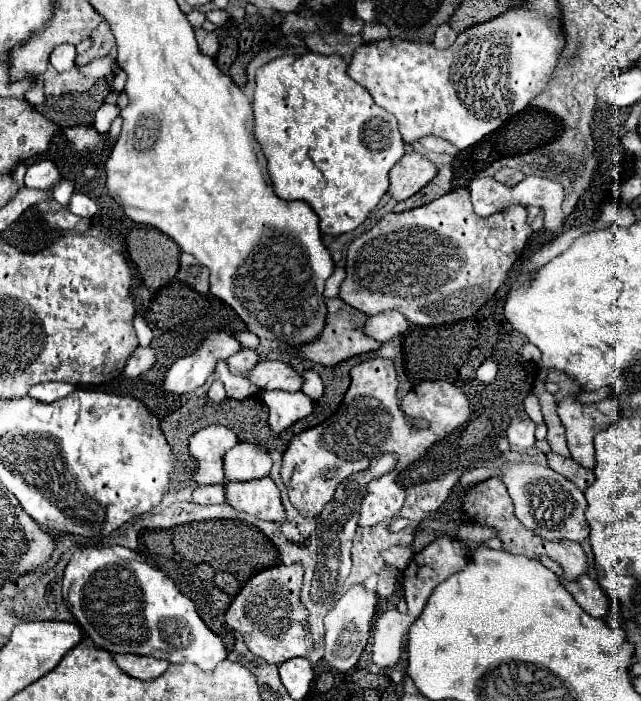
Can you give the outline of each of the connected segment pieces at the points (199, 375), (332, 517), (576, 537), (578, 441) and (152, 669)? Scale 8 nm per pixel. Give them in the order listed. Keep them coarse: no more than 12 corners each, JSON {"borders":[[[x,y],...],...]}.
{"borders":[[[208,331],[202,345],[178,359],[164,393],[192,393],[240,343]],[[386,453],[346,479],[316,519],[312,601],[334,605],[350,575],[366,483],[396,467]],[[540,463],[478,467],[500,477],[516,517],[548,541],[584,541],[586,497]],[[612,395],[584,405],[558,401],[572,459],[594,467],[594,435],[620,417]],[[114,655],[126,675],[150,681],[170,665],[138,655]]]}

